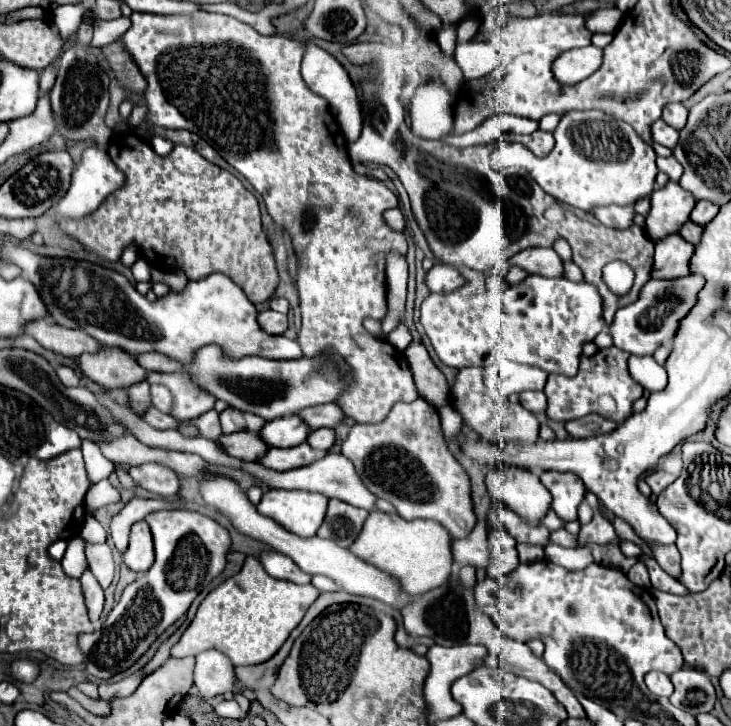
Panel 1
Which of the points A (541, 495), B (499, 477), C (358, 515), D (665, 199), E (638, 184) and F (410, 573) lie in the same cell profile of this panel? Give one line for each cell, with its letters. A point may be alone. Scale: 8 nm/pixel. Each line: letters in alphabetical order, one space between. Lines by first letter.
A B
C
D
E
F

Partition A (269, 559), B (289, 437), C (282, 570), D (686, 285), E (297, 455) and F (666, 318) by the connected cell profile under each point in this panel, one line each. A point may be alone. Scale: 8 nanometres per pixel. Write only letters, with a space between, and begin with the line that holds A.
A C
B
D F
E

